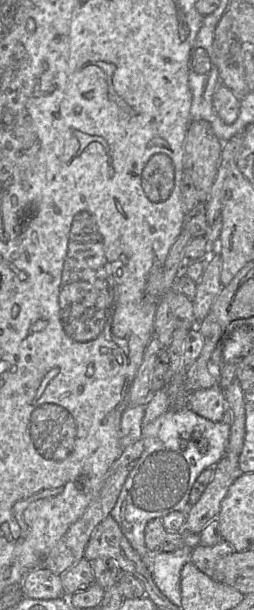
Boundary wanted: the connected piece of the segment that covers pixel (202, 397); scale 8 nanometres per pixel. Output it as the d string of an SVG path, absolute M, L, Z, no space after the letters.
M215 386L193 392L187 403L196 414L213 422L221 422L227 408L224 391Z

